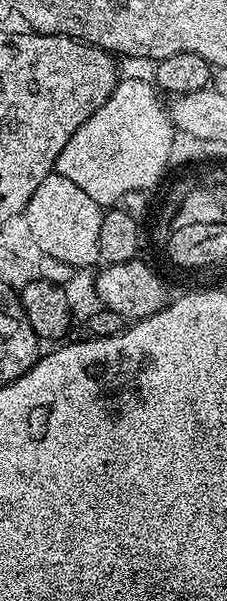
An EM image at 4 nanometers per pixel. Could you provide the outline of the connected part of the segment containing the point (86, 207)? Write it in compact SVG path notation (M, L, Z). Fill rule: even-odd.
M55 172L46 175L30 196L22 217L30 232L34 232L34 240L38 240L41 255L62 260L75 268L92 268L101 261L98 238L102 207L90 200L78 184L66 180L66 176Z

